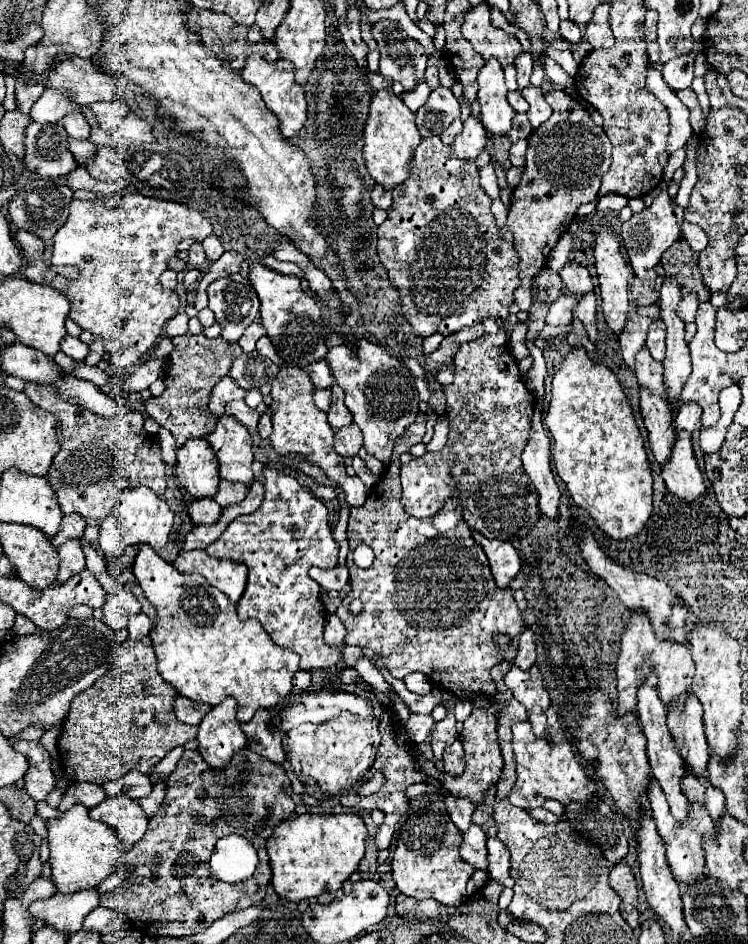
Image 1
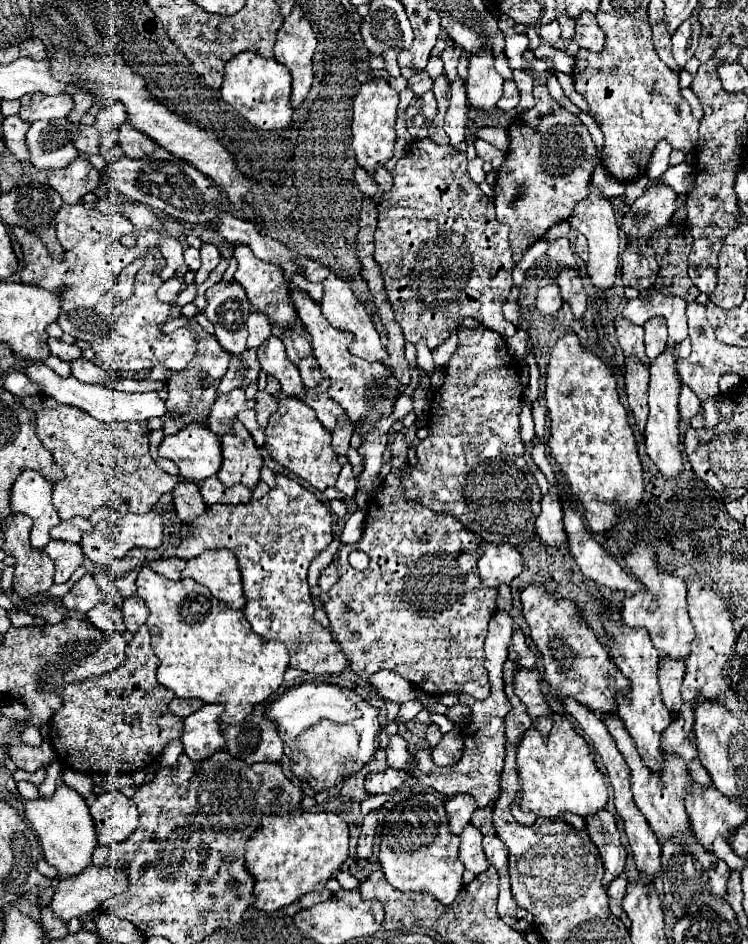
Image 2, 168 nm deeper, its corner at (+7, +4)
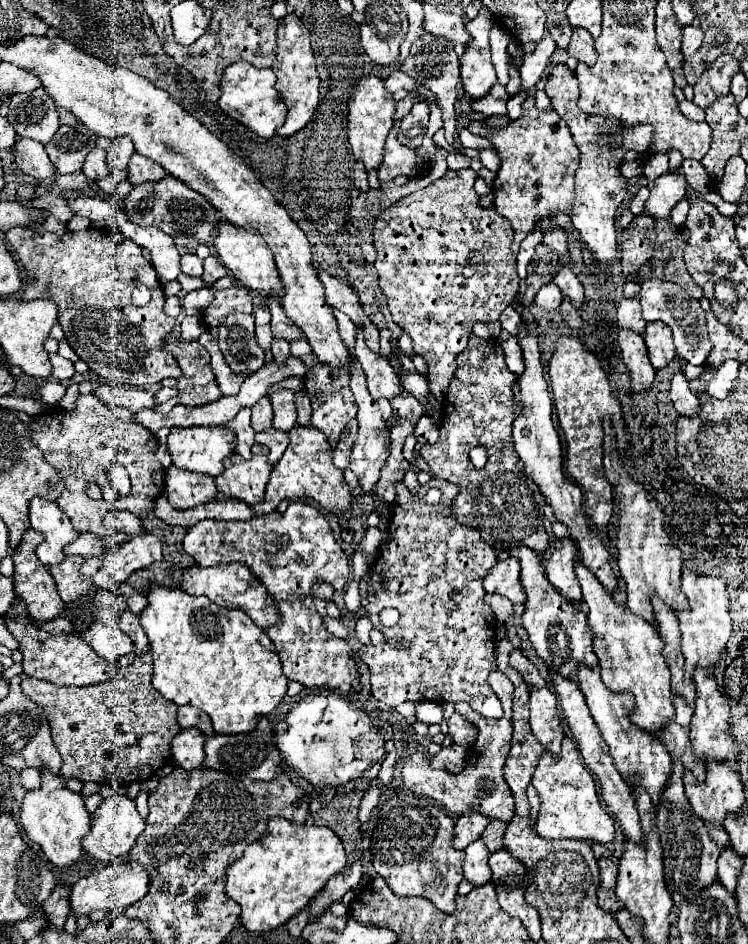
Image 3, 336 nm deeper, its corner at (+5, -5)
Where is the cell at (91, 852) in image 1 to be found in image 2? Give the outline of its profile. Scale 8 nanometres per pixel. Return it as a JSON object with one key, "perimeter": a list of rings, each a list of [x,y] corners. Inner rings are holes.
{"perimeter":[[[58,785],[54,797],[50,799],[34,799],[24,801],[26,817],[38,831],[44,859],[58,871],[58,879],[70,879],[80,875],[86,867],[92,865],[92,853],[98,847],[96,843],[96,827],[92,815],[88,811],[86,801],[70,787]]]}

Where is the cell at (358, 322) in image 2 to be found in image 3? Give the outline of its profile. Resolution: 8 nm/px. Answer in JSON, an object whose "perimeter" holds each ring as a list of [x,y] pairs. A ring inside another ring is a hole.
{"perimeter":[[[358,328],[358,340],[354,346],[354,356],[358,358],[358,362],[364,368],[364,374],[368,380],[368,390],[374,400],[380,400],[380,398],[390,400],[402,392],[402,386],[400,386],[400,380],[398,380],[394,368],[388,364],[388,360],[384,356],[372,352],[366,346],[360,328]]]}

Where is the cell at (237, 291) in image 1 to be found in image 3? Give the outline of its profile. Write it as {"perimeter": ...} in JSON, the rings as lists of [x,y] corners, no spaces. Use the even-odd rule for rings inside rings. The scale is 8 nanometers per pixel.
{"perimeter":[[[234,312],[218,328],[220,350],[234,374],[254,374],[264,364],[264,350],[254,336],[254,316]]]}

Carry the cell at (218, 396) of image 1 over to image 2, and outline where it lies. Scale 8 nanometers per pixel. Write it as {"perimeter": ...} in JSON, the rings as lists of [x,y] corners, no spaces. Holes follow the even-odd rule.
{"perimeter":[[[234,389],[228,395],[218,395],[218,399],[212,405],[212,411],[208,415],[208,429],[216,435],[230,433],[236,413],[240,413],[244,409],[246,409],[244,389]]]}

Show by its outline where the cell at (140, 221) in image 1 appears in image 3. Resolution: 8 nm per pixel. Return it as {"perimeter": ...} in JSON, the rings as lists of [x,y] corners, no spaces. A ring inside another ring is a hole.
{"perimeter":[[[16,226],[6,232],[6,240],[26,268],[22,300],[28,302],[48,298],[58,306],[58,320],[64,328],[68,344],[94,374],[104,378],[108,384],[124,384],[134,388],[146,388],[164,378],[178,378],[182,374],[176,358],[162,350],[162,342],[172,332],[176,320],[164,314],[162,306],[166,296],[163,287],[152,264],[142,258],[142,248],[138,244],[122,236],[122,232],[106,228],[88,228],[80,232],[66,230],[58,236],[50,232],[38,234],[32,228]]]}

